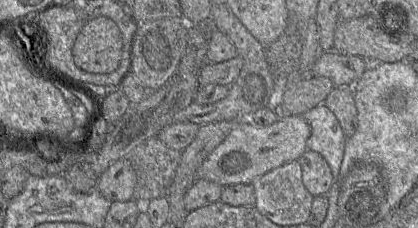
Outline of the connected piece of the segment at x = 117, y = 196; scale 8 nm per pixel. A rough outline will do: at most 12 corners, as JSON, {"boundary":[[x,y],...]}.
{"boundary":[[121,158],[96,188],[111,202],[135,198],[135,171]]}

